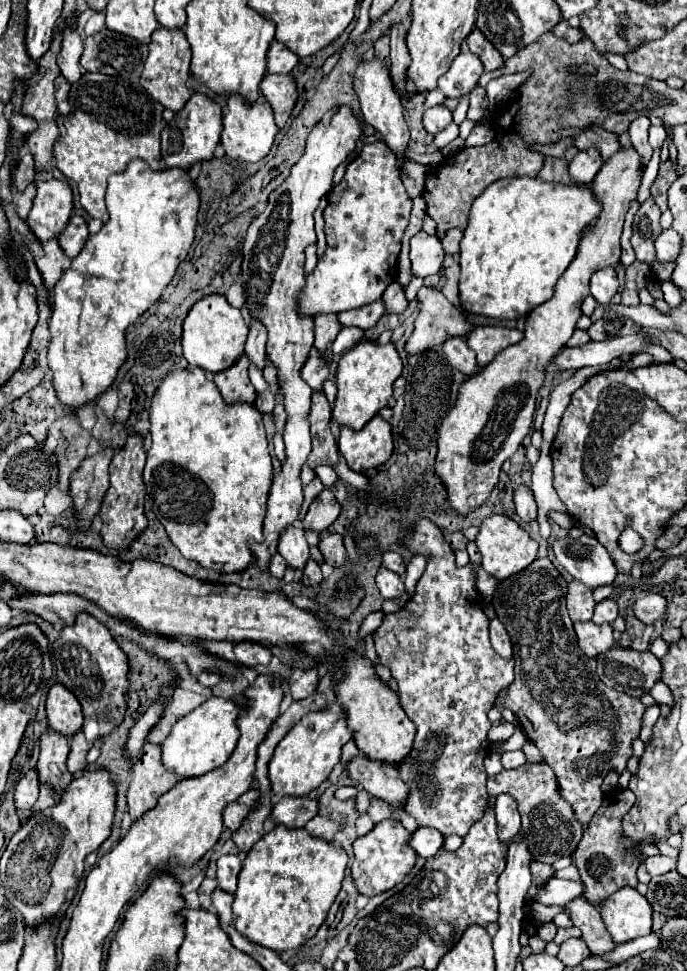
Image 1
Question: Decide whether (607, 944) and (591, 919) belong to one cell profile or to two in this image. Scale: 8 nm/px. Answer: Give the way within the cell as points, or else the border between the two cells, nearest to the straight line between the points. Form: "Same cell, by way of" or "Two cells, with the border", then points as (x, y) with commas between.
Same cell, by way of (602, 932)

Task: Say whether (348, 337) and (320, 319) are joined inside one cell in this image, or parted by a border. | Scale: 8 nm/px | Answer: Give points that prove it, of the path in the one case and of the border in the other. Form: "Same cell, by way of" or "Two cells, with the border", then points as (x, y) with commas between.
Two cells, with the border (334, 355), (332, 353), (331, 346), (333, 345), (334, 339), (337, 337), (337, 334), (339, 334), (339, 332), (342, 330), (342, 327)

